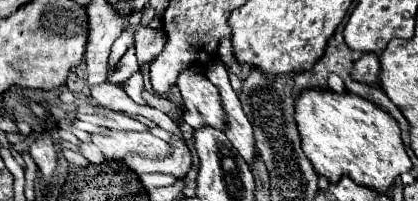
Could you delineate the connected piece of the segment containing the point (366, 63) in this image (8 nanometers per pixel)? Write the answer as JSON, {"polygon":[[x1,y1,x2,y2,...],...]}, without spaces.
{"polygon":[[366,53,362,55,354,69,352,69,352,77,358,83,366,83,366,85,376,85,378,83,378,73,380,73,380,63,378,63,378,55,376,53]]}

